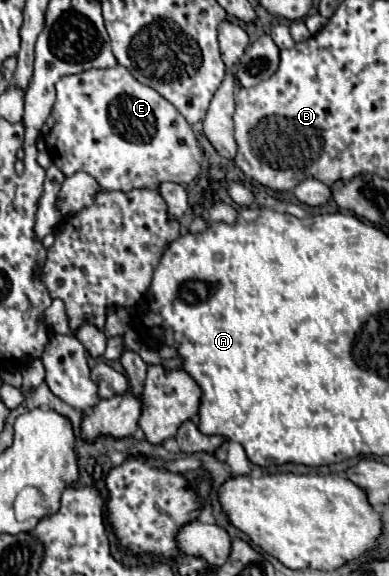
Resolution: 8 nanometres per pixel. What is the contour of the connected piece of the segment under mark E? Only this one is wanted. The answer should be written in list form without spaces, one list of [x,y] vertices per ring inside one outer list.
[[[123,66],[107,70],[91,68],[81,74],[63,76],[57,82],[57,100],[45,126],[41,128],[41,138],[45,140],[53,164],[65,176],[73,176],[75,172],[87,172],[99,182],[101,192],[129,192],[133,188],[155,190],[163,182],[175,182],[185,186],[193,182],[201,172],[199,146],[187,120],[159,92],[137,82]]]

